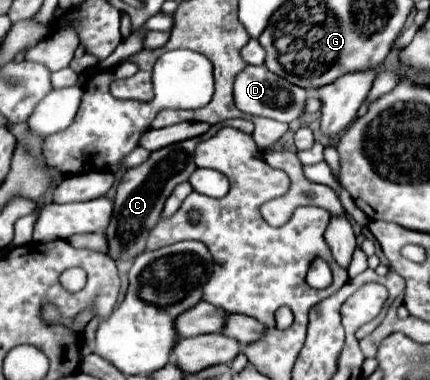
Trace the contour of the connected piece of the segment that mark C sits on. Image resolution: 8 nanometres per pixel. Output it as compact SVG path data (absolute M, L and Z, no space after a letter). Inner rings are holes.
M207 135L159 149L159 151L151 153L151 157L145 163L141 163L133 169L127 169L123 173L121 183L115 193L115 201L113 201L113 205L115 205L113 215L105 229L105 237L107 237L107 245L109 245L107 255L111 259L129 261L147 249L147 235L149 235L151 227L155 227L155 223L161 219L161 211L163 211L167 197L179 183L187 181L191 177L191 173L197 169L195 161L191 161L191 159L193 159L197 143L203 139L207 139Z

